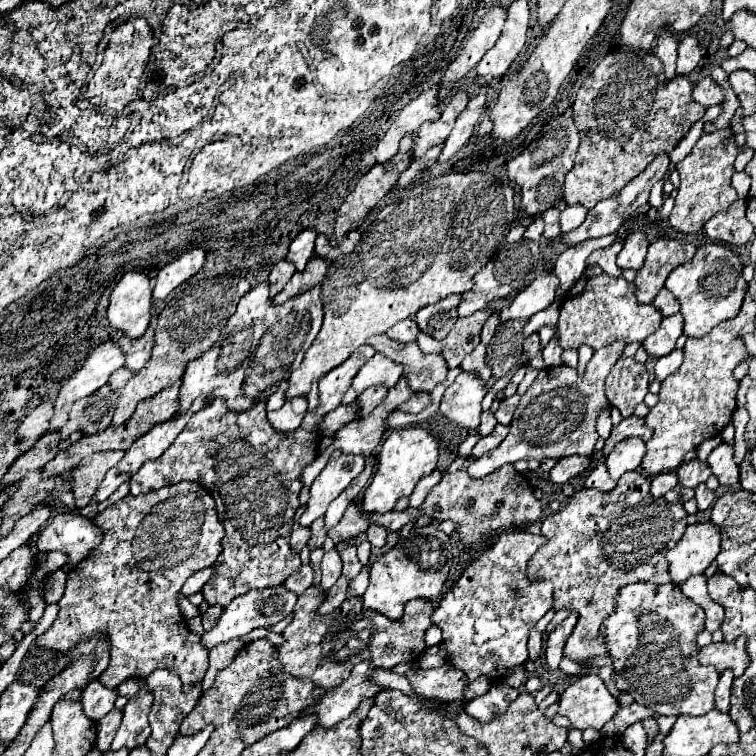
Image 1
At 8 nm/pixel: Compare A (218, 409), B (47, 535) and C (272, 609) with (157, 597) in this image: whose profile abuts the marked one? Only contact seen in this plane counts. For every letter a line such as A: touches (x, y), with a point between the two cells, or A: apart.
A: touches (207, 493)
B: touches (96, 547)
C: touches (203, 644)

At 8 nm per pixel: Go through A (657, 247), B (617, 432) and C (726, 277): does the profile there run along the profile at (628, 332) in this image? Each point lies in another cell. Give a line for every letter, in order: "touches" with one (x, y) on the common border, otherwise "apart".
A: touches (636, 296)
B: apart
C: apart

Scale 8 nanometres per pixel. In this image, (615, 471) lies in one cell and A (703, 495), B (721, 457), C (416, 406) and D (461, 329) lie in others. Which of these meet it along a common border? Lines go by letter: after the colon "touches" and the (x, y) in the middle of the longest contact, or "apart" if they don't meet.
A: apart
B: apart
C: apart
D: apart

